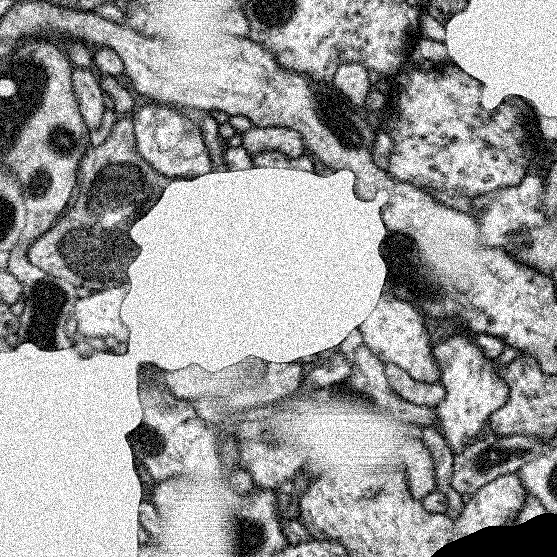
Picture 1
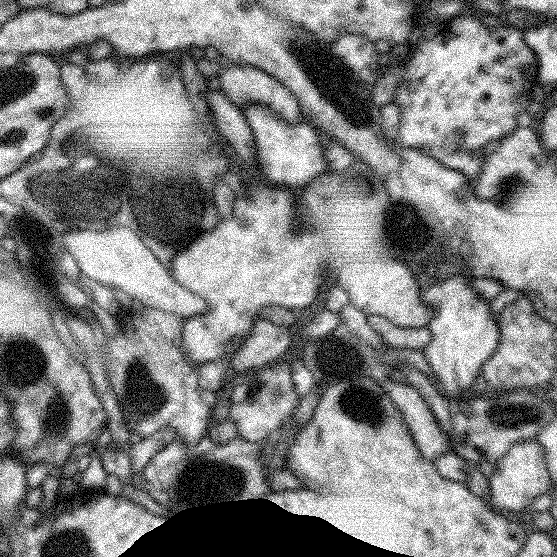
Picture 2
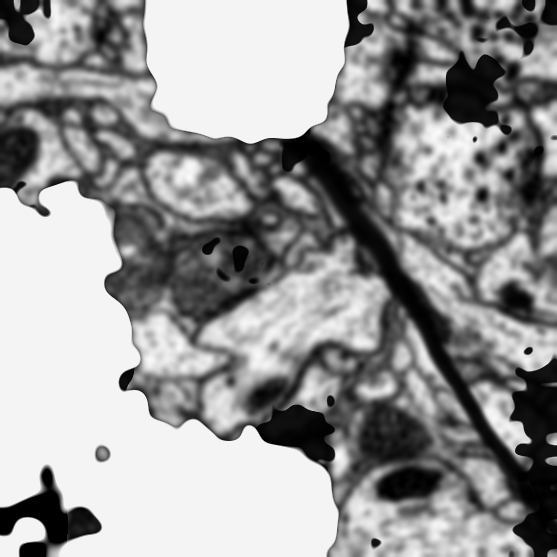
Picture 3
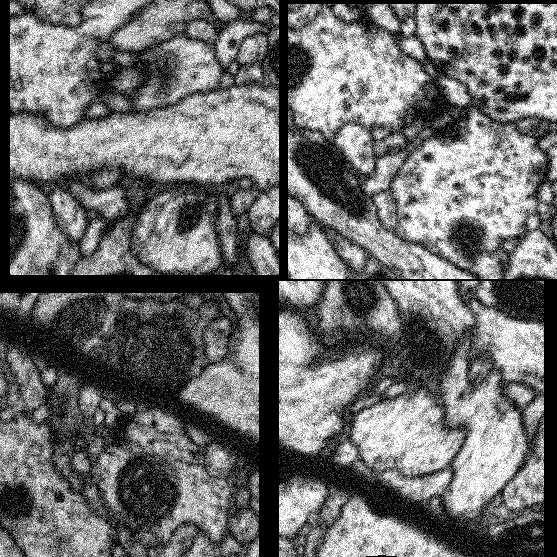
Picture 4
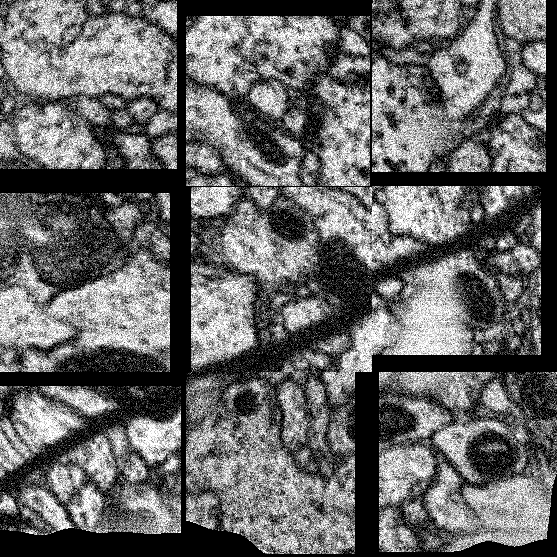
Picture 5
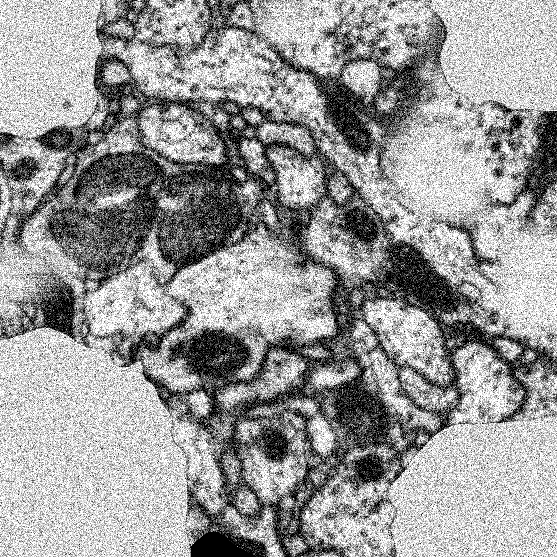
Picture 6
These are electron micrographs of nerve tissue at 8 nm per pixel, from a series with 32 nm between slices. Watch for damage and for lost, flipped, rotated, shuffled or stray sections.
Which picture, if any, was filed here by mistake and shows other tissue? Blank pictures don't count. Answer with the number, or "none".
none

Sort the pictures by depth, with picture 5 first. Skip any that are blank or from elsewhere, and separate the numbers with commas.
5, 6, 1, 3, 2, 4

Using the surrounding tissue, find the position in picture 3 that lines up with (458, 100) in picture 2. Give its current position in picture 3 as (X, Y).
(454, 194)

